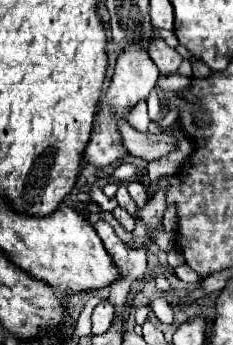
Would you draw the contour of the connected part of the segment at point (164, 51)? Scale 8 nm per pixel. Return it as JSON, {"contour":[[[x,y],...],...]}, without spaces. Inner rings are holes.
{"contour":[[[155,36],[151,46],[149,46],[149,56],[155,62],[155,66],[159,68],[159,74],[169,76],[169,74],[177,74],[183,58],[177,54],[175,48],[169,48],[161,36]]]}

